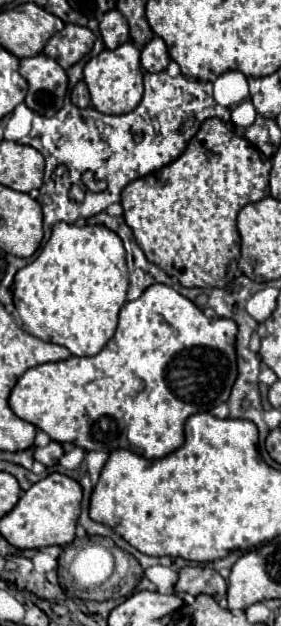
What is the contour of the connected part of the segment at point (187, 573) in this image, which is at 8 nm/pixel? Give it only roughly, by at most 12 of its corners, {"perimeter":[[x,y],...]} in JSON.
{"perimeter":[[207,566],[179,570],[175,592],[225,598],[227,582]]}

